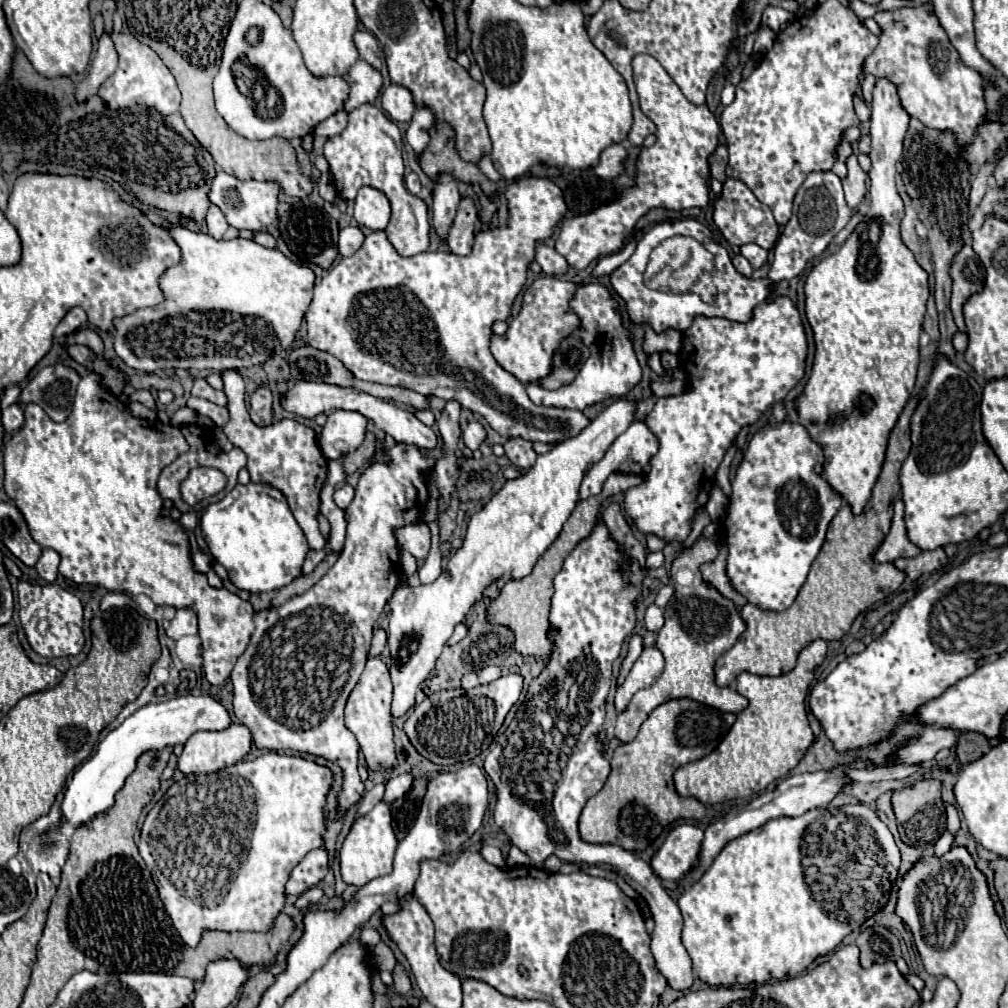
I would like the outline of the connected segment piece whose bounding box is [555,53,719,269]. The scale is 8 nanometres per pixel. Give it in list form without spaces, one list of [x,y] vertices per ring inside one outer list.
[[[635,55],[633,81],[639,93],[641,111],[657,125],[657,143],[641,149],[635,161],[635,187],[621,191],[611,203],[599,205],[587,215],[575,215],[563,221],[555,249],[575,269],[585,269],[591,261],[617,253],[625,245],[635,223],[653,207],[681,211],[689,207],[705,207],[709,203],[707,159],[719,143],[719,123],[715,115],[707,105],[699,107],[689,103],[663,65],[651,55]]]

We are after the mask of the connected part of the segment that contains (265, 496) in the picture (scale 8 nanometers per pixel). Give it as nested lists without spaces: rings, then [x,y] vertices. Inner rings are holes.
[[[237,485],[225,495],[225,499],[207,507],[201,517],[201,531],[203,523],[203,535],[211,555],[229,571],[231,583],[249,593],[269,593],[289,585],[295,577],[299,577],[305,555],[309,553],[307,539],[283,493],[271,485]]]

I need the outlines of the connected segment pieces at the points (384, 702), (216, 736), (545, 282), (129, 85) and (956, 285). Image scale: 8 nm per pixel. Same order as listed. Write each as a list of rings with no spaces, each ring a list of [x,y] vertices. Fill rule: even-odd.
[[[369,657],[365,671],[351,691],[345,707],[345,725],[357,737],[361,751],[365,755],[367,767],[375,773],[385,773],[399,765],[395,743],[393,743],[393,717],[391,717],[391,699],[393,699],[393,681],[387,665],[379,657]]]
[[[233,723],[229,729],[225,731],[201,731],[201,733],[195,733],[187,743],[185,743],[185,749],[179,757],[179,771],[183,775],[201,775],[201,773],[217,773],[221,769],[227,769],[231,765],[237,765],[239,761],[243,761],[247,757],[251,749],[251,731],[245,727],[245,725],[239,725],[239,723]]]
[[[539,277],[523,295],[521,313],[509,323],[509,329],[503,337],[491,337],[491,353],[497,363],[509,371],[523,385],[545,379],[553,369],[553,355],[559,349],[559,343],[579,329],[579,315],[569,311],[569,301],[575,297],[579,283],[563,281],[557,277]]]
[[[113,33],[113,41],[119,53],[119,65],[117,65],[117,71],[99,87],[99,95],[107,101],[107,105],[111,109],[145,105],[145,107],[157,109],[161,115],[177,113],[181,95],[173,73],[165,67],[161,57],[151,47],[137,41],[133,35]]]
[[[965,245],[951,261],[949,275],[953,279],[953,291],[951,291],[951,311],[955,317],[955,323],[959,331],[965,333],[965,323],[963,323],[963,303],[977,291],[981,291],[983,279],[985,279],[985,269],[981,265],[981,259],[977,253]]]

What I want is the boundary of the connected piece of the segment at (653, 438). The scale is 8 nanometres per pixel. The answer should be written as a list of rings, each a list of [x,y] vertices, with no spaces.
[[[643,419],[633,421],[631,427],[613,441],[613,445],[607,449],[605,457],[587,471],[587,475],[583,477],[581,487],[579,487],[579,499],[587,499],[591,495],[599,495],[601,489],[603,489],[605,479],[609,477],[609,473],[635,473],[635,475],[649,473],[649,469],[651,469],[651,457],[657,451],[659,451],[659,439],[657,439],[657,435],[647,427],[647,423]]]

